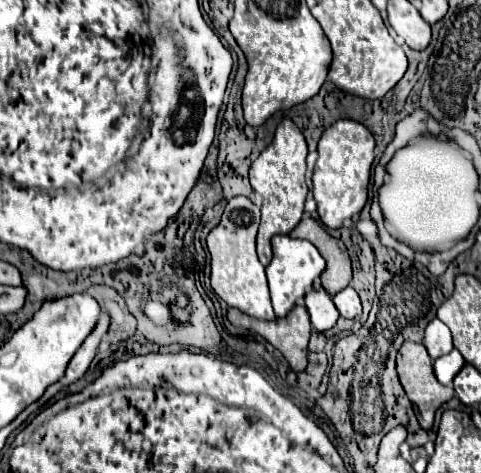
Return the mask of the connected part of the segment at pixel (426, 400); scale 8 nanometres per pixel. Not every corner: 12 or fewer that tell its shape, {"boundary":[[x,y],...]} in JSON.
{"boundary":[[423,344],[397,354],[399,380],[429,430],[453,388],[437,382]]}

